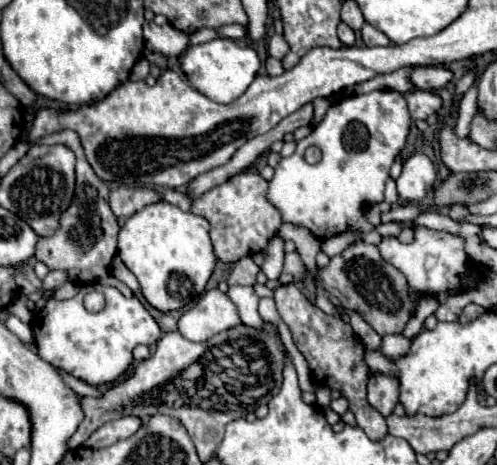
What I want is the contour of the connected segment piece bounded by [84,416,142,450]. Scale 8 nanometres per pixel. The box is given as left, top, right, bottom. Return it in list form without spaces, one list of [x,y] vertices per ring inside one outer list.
[[[124,416],[120,420],[112,420],[112,422],[106,422],[104,426],[100,426],[86,442],[84,446],[86,448],[106,448],[118,440],[124,440],[124,438],[130,438],[138,428],[140,428],[140,418],[136,416]]]

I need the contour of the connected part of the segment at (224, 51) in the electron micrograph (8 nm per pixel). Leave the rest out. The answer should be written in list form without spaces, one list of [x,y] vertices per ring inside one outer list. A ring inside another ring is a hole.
[[[214,38],[204,44],[188,46],[182,60],[180,60],[180,70],[184,74],[184,80],[200,94],[208,96],[210,100],[218,104],[230,104],[238,100],[246,88],[252,84],[256,72],[260,68],[260,58],[258,54],[246,46],[238,46],[230,38]]]

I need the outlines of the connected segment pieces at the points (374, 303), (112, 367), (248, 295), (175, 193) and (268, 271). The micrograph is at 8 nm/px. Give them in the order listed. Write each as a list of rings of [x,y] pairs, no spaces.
[[[364,242],[352,244],[352,260],[348,260],[348,250],[344,256],[334,256],[330,266],[318,270],[320,284],[334,294],[344,308],[358,312],[380,336],[386,334],[400,334],[408,320],[414,316],[416,302],[420,294],[410,294],[406,276],[388,264],[382,256],[378,246],[370,246]]]
[[[94,284],[92,288],[106,296],[104,310],[88,312],[84,308],[82,298],[88,288],[82,286],[80,292],[70,300],[50,298],[46,306],[32,318],[30,328],[34,332],[34,344],[40,358],[90,386],[106,386],[116,382],[130,368],[134,362],[132,350],[138,344],[156,344],[162,338],[162,330],[136,296],[124,298],[114,286]]]
[[[230,286],[228,296],[236,304],[242,324],[248,324],[254,328],[270,328],[270,324],[264,322],[258,314],[258,296],[254,294],[252,286]]]
[[[166,188],[166,190],[162,190],[162,200],[160,202],[168,202],[168,204],[174,204],[174,206],[178,206],[180,210],[190,210],[190,204],[192,204],[192,200],[188,198],[188,194],[184,194],[184,192],[180,192],[180,190],[172,190],[172,188]]]
[[[280,236],[272,238],[272,244],[264,250],[264,264],[260,270],[266,274],[266,278],[278,278],[280,268],[284,264],[284,240]]]

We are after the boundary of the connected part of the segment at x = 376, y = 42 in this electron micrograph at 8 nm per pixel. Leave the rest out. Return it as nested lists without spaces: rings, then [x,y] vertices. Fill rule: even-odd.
[[[364,24],[362,28],[362,40],[366,46],[388,46],[390,40],[386,38],[386,34],[382,34],[380,30],[372,28],[370,24]]]

